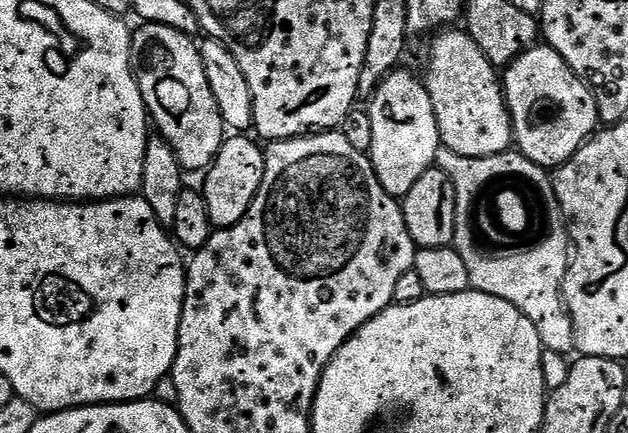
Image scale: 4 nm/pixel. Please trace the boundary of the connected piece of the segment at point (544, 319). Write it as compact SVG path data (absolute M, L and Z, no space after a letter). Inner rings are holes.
M441 147L440 153L436 155L435 167L441 168L454 182L454 190L456 191L456 238L454 247L457 254L462 258L462 262L466 262L471 287L477 292L485 292L486 294L506 298L506 302L518 306L518 310L522 310L522 314L526 314L526 318L530 318L530 322L534 322L534 330L538 330L538 338L544 344L545 349L563 354L571 353L576 346L574 342L574 326L568 313L568 307L564 304L564 279L568 273L570 263L570 241L568 239L568 226L564 222L560 203L554 194L552 176L545 169L539 168L537 164L520 155L519 151L516 150L509 150L490 158L471 160L454 154L449 148Z

